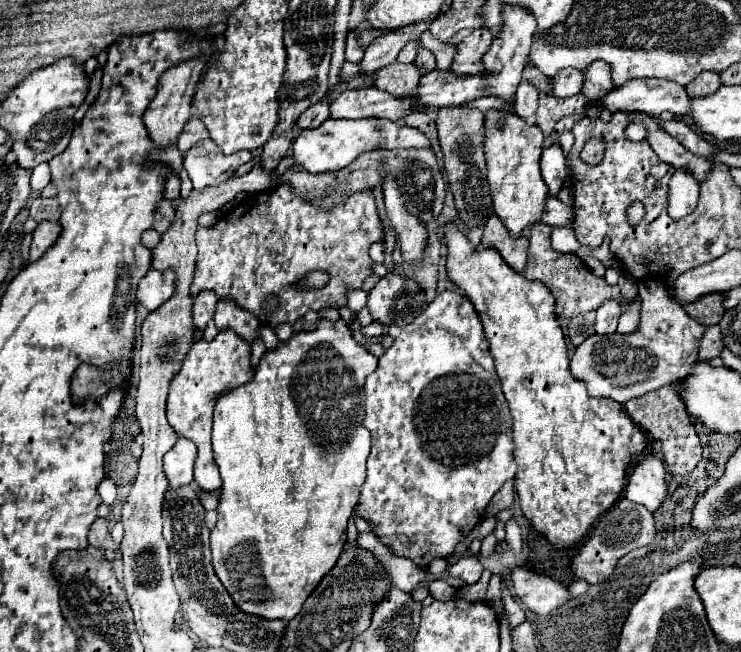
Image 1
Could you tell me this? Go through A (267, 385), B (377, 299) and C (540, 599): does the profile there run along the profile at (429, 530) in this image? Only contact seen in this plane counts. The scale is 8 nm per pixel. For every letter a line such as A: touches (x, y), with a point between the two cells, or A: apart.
A: touches (366, 429)
B: touches (415, 317)
C: apart

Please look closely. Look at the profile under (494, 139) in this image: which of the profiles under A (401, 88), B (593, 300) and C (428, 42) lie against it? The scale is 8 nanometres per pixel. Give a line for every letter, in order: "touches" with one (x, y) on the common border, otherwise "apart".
A: apart
B: touches (533, 224)
C: apart

